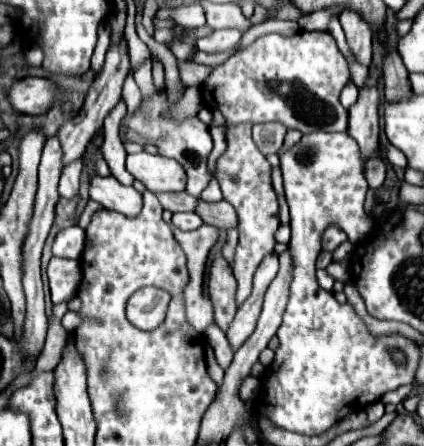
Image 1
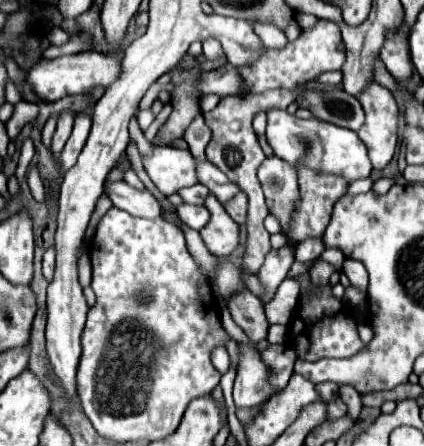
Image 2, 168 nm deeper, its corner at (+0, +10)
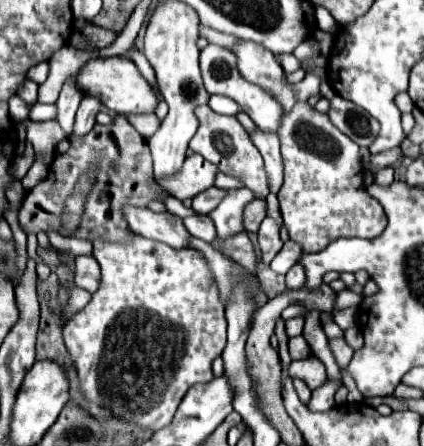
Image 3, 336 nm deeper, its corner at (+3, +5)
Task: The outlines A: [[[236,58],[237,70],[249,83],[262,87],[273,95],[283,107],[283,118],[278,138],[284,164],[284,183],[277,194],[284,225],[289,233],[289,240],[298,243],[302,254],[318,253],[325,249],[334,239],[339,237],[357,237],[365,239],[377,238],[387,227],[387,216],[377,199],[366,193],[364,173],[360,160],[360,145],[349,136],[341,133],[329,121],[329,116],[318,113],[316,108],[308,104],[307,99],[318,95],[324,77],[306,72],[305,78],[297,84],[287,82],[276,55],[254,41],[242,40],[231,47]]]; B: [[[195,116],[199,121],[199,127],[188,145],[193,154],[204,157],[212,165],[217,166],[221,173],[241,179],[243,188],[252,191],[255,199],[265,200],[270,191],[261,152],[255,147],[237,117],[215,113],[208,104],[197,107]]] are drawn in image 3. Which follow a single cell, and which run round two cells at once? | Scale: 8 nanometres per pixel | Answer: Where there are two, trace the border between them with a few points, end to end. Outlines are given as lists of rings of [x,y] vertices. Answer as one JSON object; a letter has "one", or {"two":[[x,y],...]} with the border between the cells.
{"A":"one","B":"one"}

